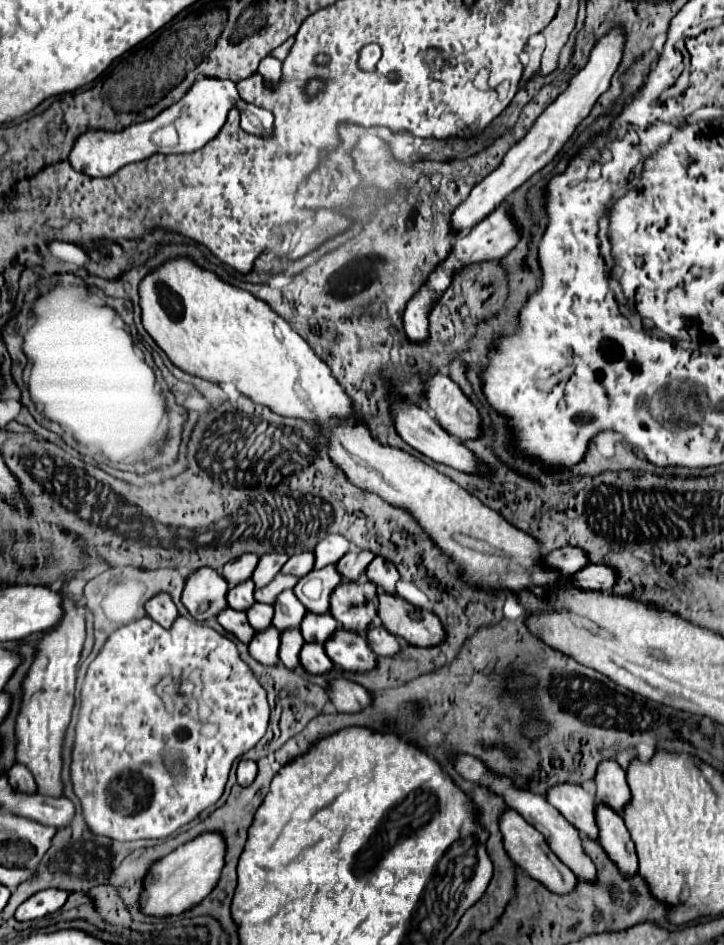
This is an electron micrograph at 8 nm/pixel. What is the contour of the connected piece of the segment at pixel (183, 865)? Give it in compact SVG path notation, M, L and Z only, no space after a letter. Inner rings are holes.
M204 831L196 839L180 845L172 853L154 861L146 873L140 893L140 907L150 917L172 917L196 907L218 885L226 857L226 841L218 831Z

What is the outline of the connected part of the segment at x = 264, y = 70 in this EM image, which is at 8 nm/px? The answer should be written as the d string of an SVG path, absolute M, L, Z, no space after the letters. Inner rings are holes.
M268 55L262 63L260 63L260 75L264 75L264 79L268 83L278 83L282 77L282 65L278 59L274 59L272 55Z

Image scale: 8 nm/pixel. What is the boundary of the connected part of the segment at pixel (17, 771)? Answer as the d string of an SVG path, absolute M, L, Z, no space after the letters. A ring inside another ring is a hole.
M14 763L10 769L10 785L22 793L34 793L36 791L36 781L34 781L30 769L22 767L20 763Z

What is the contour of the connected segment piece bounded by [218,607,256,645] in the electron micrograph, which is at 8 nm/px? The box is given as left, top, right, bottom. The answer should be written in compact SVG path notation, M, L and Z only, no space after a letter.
M226 607L226 611L218 613L218 623L232 635L236 635L242 643L250 643L250 639L254 637L254 629L250 627L248 619L246 619L246 613L242 611L234 611L230 607Z

